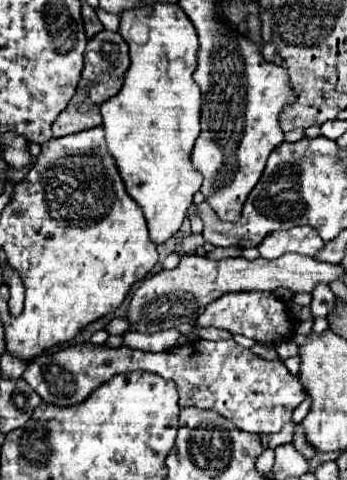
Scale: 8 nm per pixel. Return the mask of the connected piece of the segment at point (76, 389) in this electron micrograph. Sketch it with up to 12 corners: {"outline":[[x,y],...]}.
{"outline":[[235,340],[161,352],[69,346],[29,362],[43,402],[75,406],[135,370],[181,408],[279,432],[305,400],[281,360]]}

